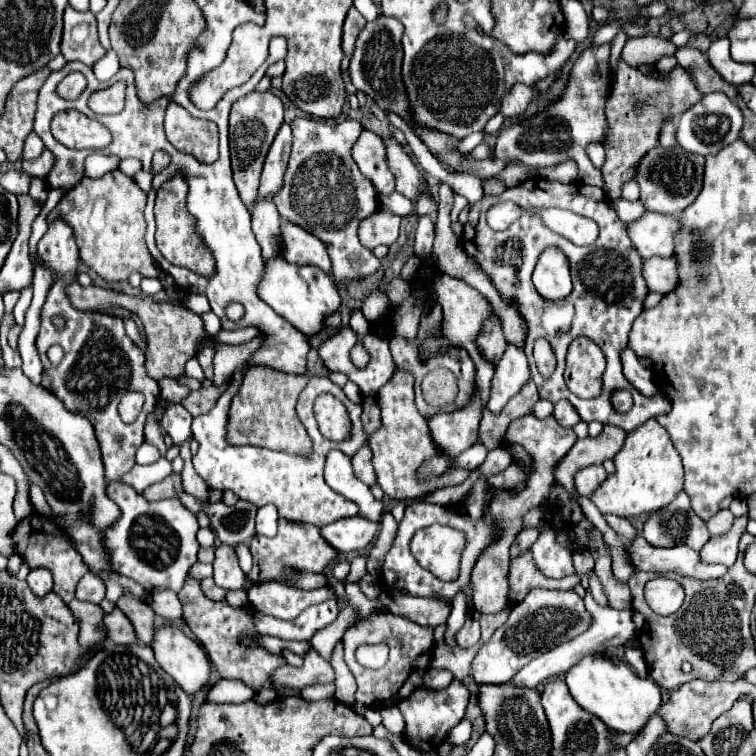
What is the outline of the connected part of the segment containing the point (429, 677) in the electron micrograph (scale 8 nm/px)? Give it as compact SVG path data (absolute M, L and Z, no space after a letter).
M429 668L425 678L423 678L423 686L431 688L431 690L439 690L439 688L449 686L451 680L453 680L453 674L449 674L445 670L439 670L439 668Z

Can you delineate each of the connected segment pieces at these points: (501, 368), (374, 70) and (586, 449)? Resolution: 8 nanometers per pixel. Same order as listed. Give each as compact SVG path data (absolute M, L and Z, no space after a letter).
M509 346L501 358L501 362L495 368L495 376L491 380L491 394L489 394L489 410L491 412L499 412L509 398L513 398L521 386L529 380L529 366L527 366L527 358L525 354L515 348Z
M379 14L373 22L367 22L357 36L349 72L357 90L369 94L383 110L393 110L407 122L409 104L405 100L405 86L401 80L401 58L403 58L401 34L403 24L399 20L393 20L391 16Z
M603 426L603 432L597 438L577 440L575 446L569 450L569 454L557 462L555 480L563 484L573 496L577 496L577 491L573 490L575 472L579 468L601 464L603 460L611 460L621 450L623 440L625 440L625 432L617 426Z

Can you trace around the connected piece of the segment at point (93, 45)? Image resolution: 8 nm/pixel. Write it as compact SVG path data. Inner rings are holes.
M65 8L65 26L61 38L61 54L67 62L79 60L93 66L105 48L97 40L97 20L91 12L77 12L75 8Z

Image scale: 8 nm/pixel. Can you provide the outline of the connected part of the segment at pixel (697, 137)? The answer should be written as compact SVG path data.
M713 92L703 96L697 104L693 104L693 108L687 108L685 114L681 114L677 126L677 144L693 154L701 154L701 156L717 154L721 148L725 148L727 144L739 138L737 134L741 126L743 126L741 110L725 94Z

